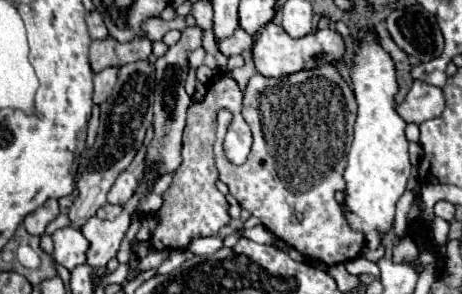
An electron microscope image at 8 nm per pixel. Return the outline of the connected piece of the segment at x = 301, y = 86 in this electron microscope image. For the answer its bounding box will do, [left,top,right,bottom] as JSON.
[214,64,366,266]

